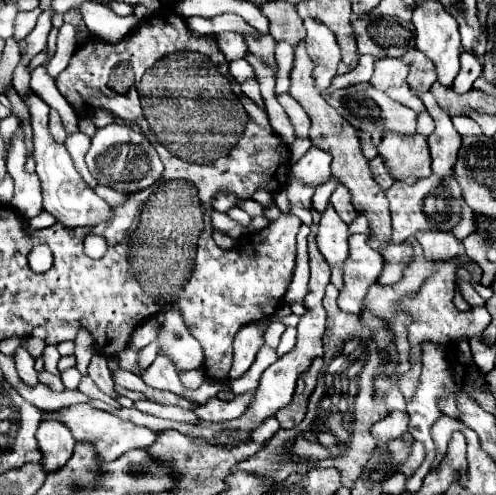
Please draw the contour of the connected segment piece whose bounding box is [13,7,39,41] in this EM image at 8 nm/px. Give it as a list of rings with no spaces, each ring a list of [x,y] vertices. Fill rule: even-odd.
[[[39,7],[29,11],[29,13],[19,13],[17,19],[15,19],[15,35],[13,35],[13,37],[15,37],[17,41],[25,39],[25,37],[29,35],[29,31],[35,27],[37,17],[39,17]]]

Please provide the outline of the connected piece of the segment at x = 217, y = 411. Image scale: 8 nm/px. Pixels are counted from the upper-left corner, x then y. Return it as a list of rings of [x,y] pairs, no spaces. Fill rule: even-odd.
[[[255,391],[237,395],[233,401],[221,401],[221,399],[209,399],[205,405],[195,407],[193,413],[203,421],[231,421],[237,419],[245,409],[249,399],[255,395]]]

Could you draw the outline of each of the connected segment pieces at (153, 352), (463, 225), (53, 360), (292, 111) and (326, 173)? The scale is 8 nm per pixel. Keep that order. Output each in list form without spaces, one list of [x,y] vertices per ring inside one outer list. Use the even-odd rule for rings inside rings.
[[[158,339],[146,346],[138,353],[138,365],[141,371],[145,371],[156,359],[159,351]]]
[[[463,209],[463,219],[461,219],[461,223],[453,229],[453,235],[455,235],[459,241],[465,239],[469,233],[475,231],[475,221],[473,221],[473,217],[475,217],[475,213],[473,213],[471,209]]]
[[[47,345],[43,357],[45,357],[45,371],[49,371],[49,373],[57,373],[57,359],[61,357],[59,351],[57,351],[57,347]]]
[[[283,93],[277,99],[283,105],[285,113],[289,115],[289,119],[291,119],[291,123],[295,127],[295,135],[297,137],[309,137],[309,117],[307,117],[305,109],[289,93]]]
[[[311,147],[297,163],[293,163],[291,173],[307,185],[321,185],[331,177],[331,155],[319,147]]]

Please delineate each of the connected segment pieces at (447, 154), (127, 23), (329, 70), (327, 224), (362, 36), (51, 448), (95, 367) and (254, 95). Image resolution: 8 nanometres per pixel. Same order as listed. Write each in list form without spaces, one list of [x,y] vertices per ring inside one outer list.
[[[413,91],[423,103],[427,113],[435,121],[435,131],[427,137],[427,145],[433,157],[433,173],[437,177],[453,175],[453,165],[457,161],[457,151],[461,147],[461,135],[455,131],[449,115],[435,103],[431,91]]]
[[[97,1],[83,3],[79,9],[85,17],[85,25],[91,31],[91,35],[99,35],[103,41],[111,41],[111,43],[123,39],[139,23],[135,15],[119,17],[107,5],[101,5]]]
[[[305,19],[305,29],[307,29],[307,37],[305,37],[307,53],[315,63],[313,69],[315,85],[321,89],[329,87],[331,79],[337,75],[337,67],[341,59],[335,33],[327,25],[319,23],[317,19]]]
[[[329,205],[319,221],[317,247],[331,267],[331,283],[337,289],[343,287],[343,265],[349,255],[347,239],[349,239],[349,227],[341,221],[341,217]]]
[[[367,15],[363,19],[353,19],[353,29],[357,35],[359,55],[369,53],[379,57],[403,57],[407,49],[415,47],[413,25],[401,19]]]
[[[45,419],[39,423],[37,441],[39,441],[39,449],[43,453],[45,471],[55,471],[55,469],[63,467],[75,447],[75,439],[73,439],[71,431],[67,431],[67,425],[63,425],[55,419]]]
[[[95,353],[95,355],[93,355],[93,359],[91,359],[89,375],[91,375],[91,379],[95,381],[95,385],[97,385],[99,389],[105,389],[105,393],[107,393],[107,395],[115,397],[113,379],[111,379],[111,373],[109,373],[109,369],[107,369],[107,359],[105,359],[105,357],[101,357],[99,353]]]
[[[253,79],[241,81],[241,91],[243,91],[249,99],[253,99],[259,107],[263,107],[263,99],[261,99],[261,93],[259,93],[259,85],[257,85]]]

